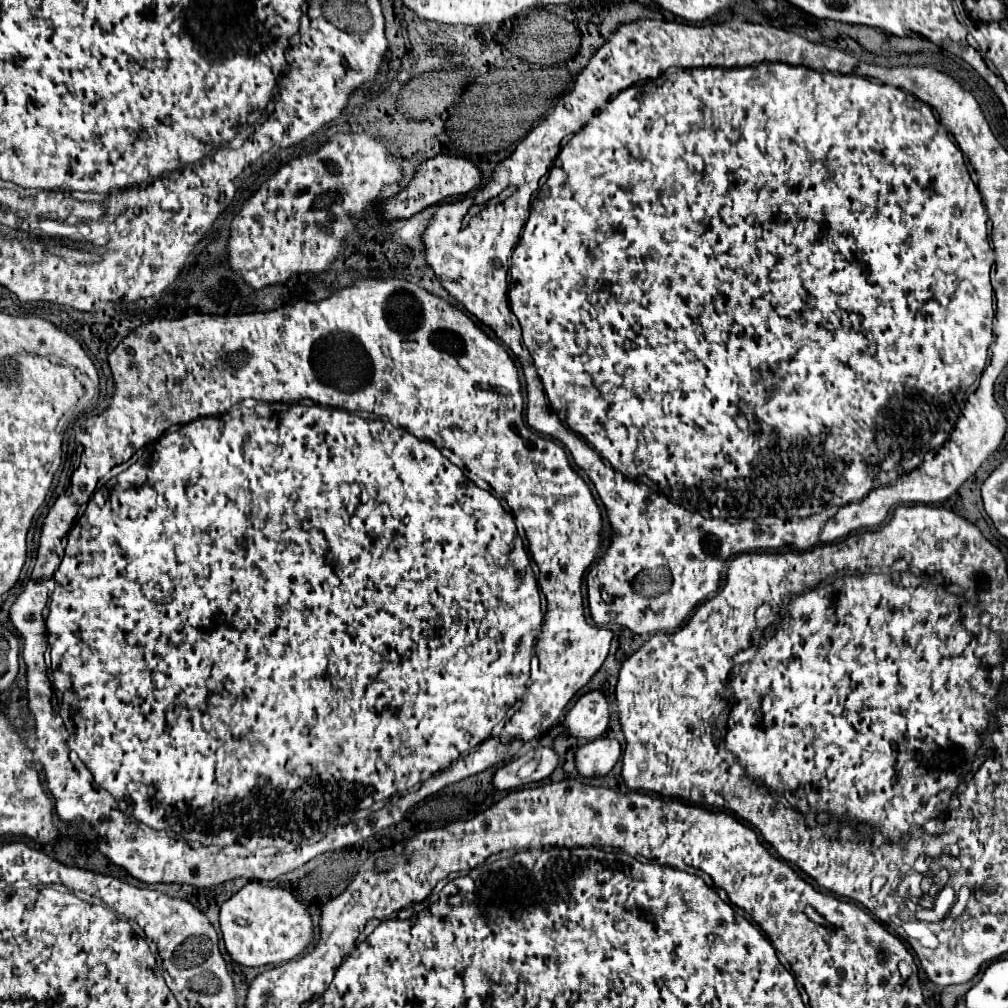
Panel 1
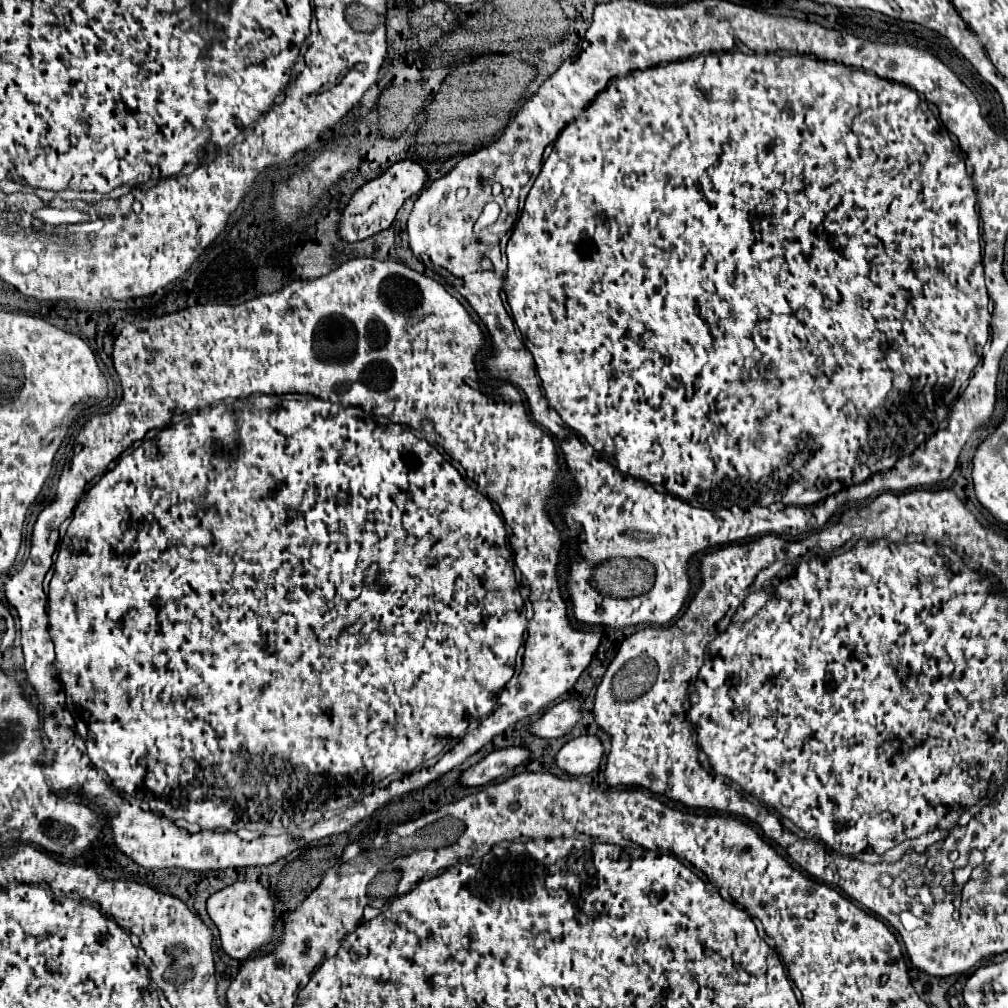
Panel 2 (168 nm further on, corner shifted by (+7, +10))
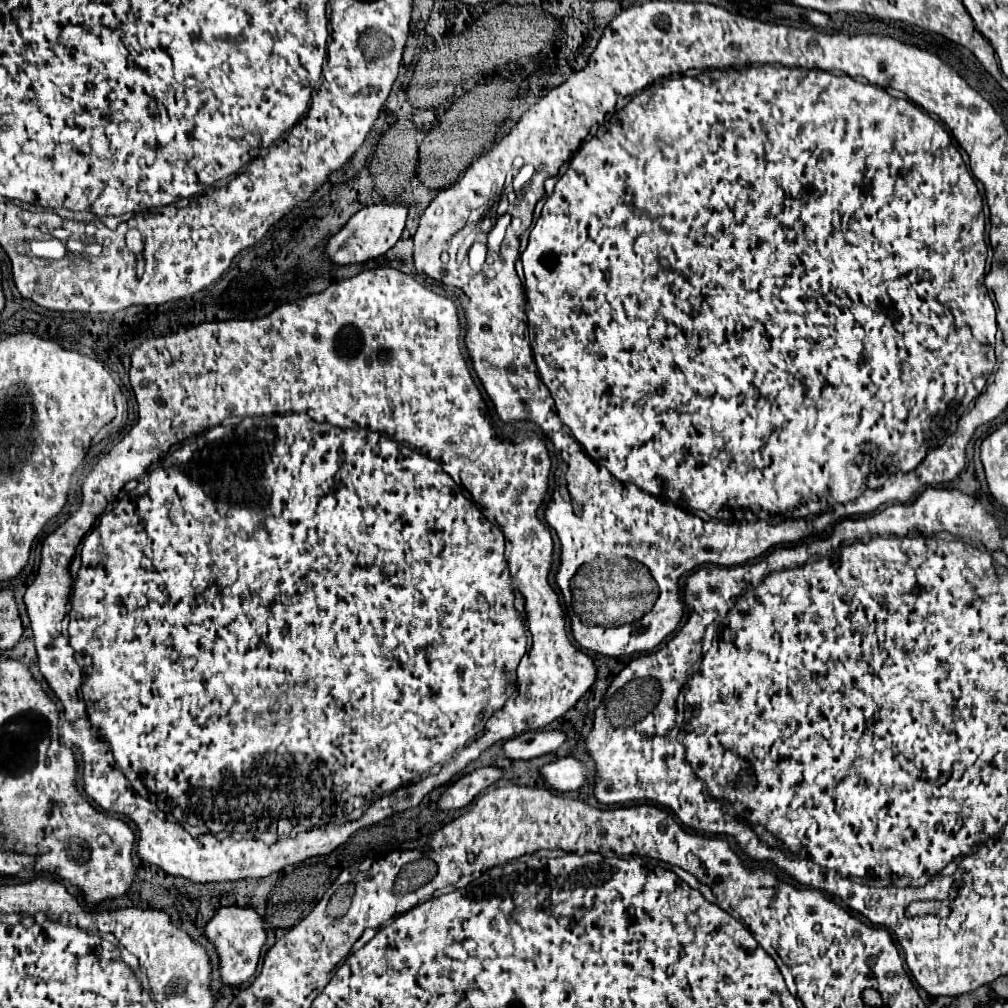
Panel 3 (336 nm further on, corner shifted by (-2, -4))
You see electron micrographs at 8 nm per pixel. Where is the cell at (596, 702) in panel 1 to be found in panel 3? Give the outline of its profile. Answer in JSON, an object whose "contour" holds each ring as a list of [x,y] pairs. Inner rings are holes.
{"contour":[[[526,731],[504,743],[502,751],[506,759],[528,761],[544,753],[556,751],[564,743],[566,735],[562,731]]]}

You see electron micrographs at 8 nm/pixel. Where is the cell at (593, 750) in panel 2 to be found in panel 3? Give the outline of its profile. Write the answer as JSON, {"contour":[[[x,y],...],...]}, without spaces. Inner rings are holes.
{"contour":[[[574,757],[556,759],[540,769],[542,779],[556,791],[576,791],[586,781],[586,771],[580,761]]]}

